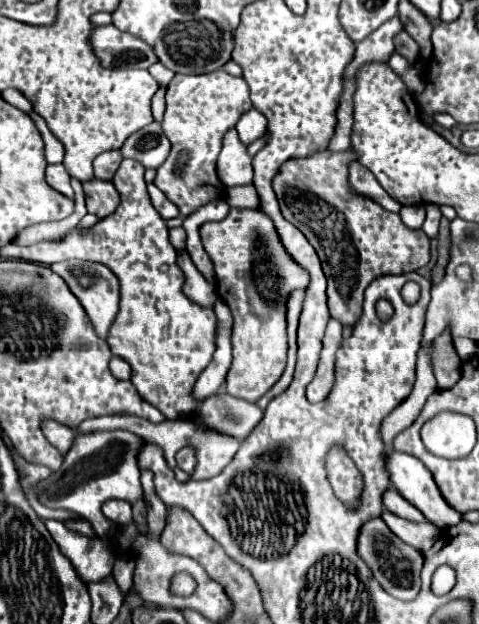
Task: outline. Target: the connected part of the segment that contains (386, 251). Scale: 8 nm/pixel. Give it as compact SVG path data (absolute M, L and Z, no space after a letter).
M353 148L345 152L319 152L309 158L289 160L275 176L275 194L285 220L303 230L319 252L327 276L329 312L343 326L353 326L363 308L365 288L379 276L415 272L429 262L429 238L423 230L407 228L399 214L387 212L377 202L355 194L347 182L347 166L357 160Z

